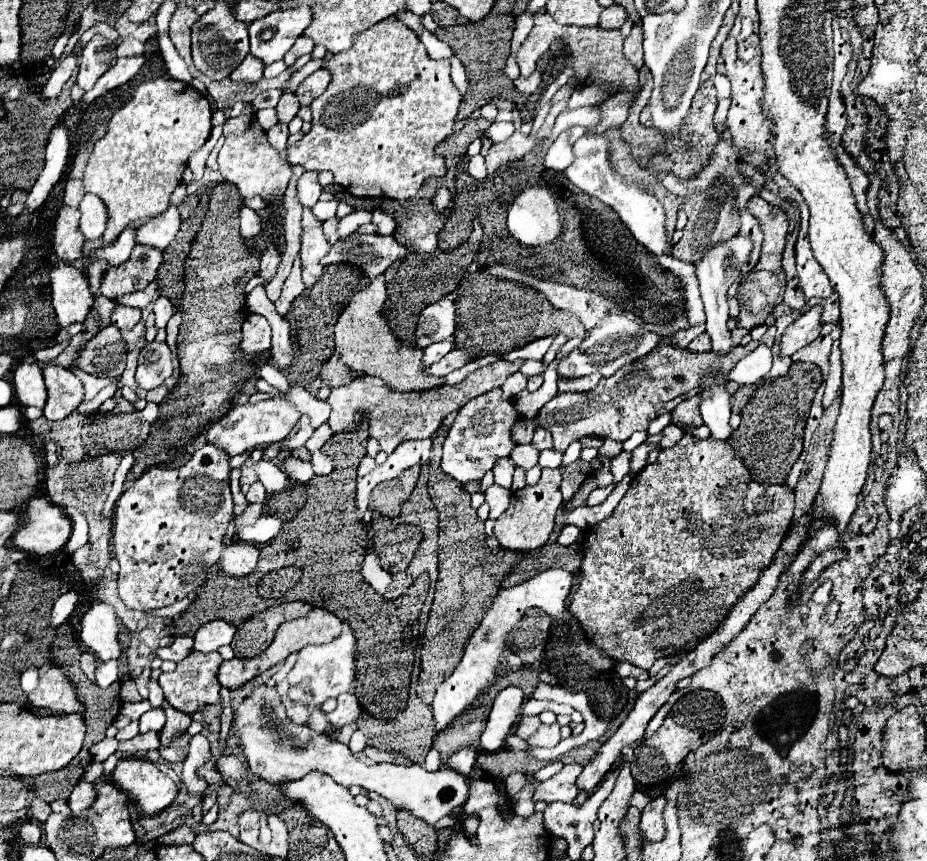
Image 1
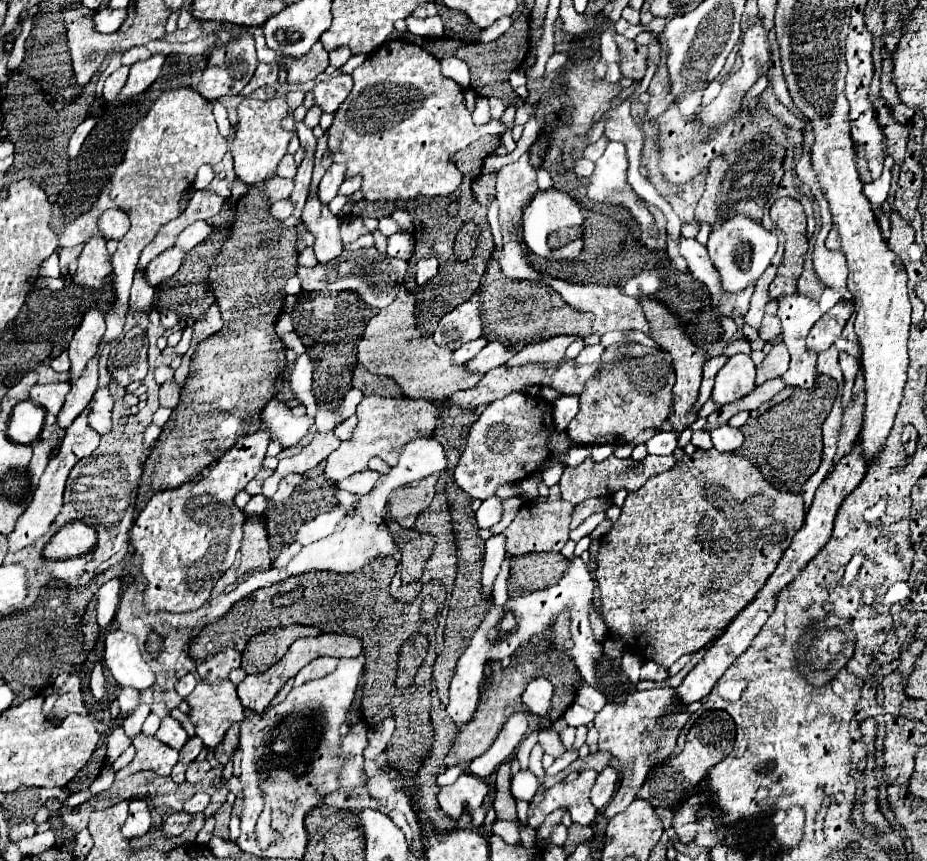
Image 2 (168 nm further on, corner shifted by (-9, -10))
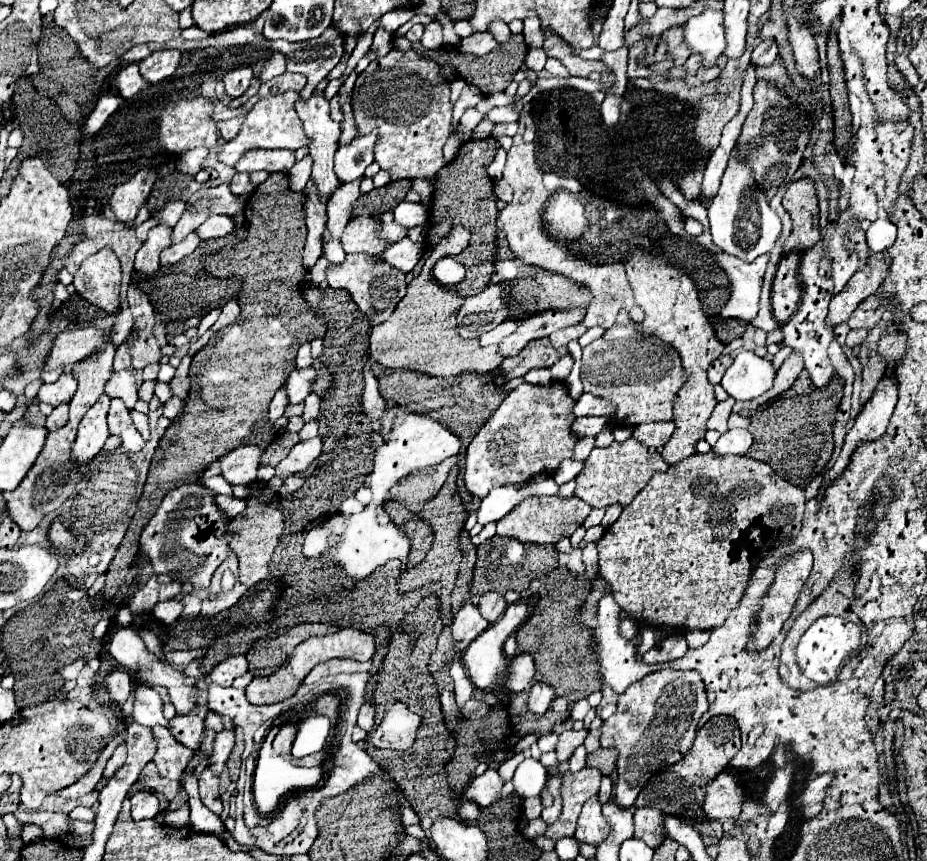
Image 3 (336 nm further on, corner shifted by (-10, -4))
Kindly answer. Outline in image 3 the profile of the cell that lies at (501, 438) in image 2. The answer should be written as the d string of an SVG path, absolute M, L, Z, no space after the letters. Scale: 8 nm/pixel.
M560 382L550 386L520 384L500 402L490 420L478 430L466 450L464 484L472 496L484 498L490 488L520 484L534 474L552 474L564 458L572 456L576 438L570 434L574 422L574 400Z

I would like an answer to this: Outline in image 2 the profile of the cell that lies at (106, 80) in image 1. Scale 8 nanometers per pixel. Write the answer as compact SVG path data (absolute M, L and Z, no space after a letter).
M153 54L145 62L135 62L131 66L131 74L129 74L127 86L121 90L119 100L125 100L125 98L131 98L135 94L145 92L161 76L163 64L165 64L165 56L163 54Z

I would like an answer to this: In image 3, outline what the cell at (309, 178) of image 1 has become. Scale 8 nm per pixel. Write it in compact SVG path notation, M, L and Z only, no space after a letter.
M376 132L366 136L356 136L348 146L340 146L334 156L334 172L342 184L358 180L364 176L368 164L372 164L372 148L376 142Z

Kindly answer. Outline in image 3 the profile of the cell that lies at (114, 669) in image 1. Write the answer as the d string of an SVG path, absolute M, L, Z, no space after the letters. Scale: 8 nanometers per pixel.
M138 686L134 690L134 710L132 720L142 726L168 726L168 720L162 716L162 700L154 688Z

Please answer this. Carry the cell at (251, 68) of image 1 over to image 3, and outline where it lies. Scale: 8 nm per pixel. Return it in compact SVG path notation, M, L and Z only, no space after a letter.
M274 52L270 54L270 58L264 62L260 74L258 74L258 80L260 82L268 82L280 74L286 72L286 58L280 54L280 52Z

